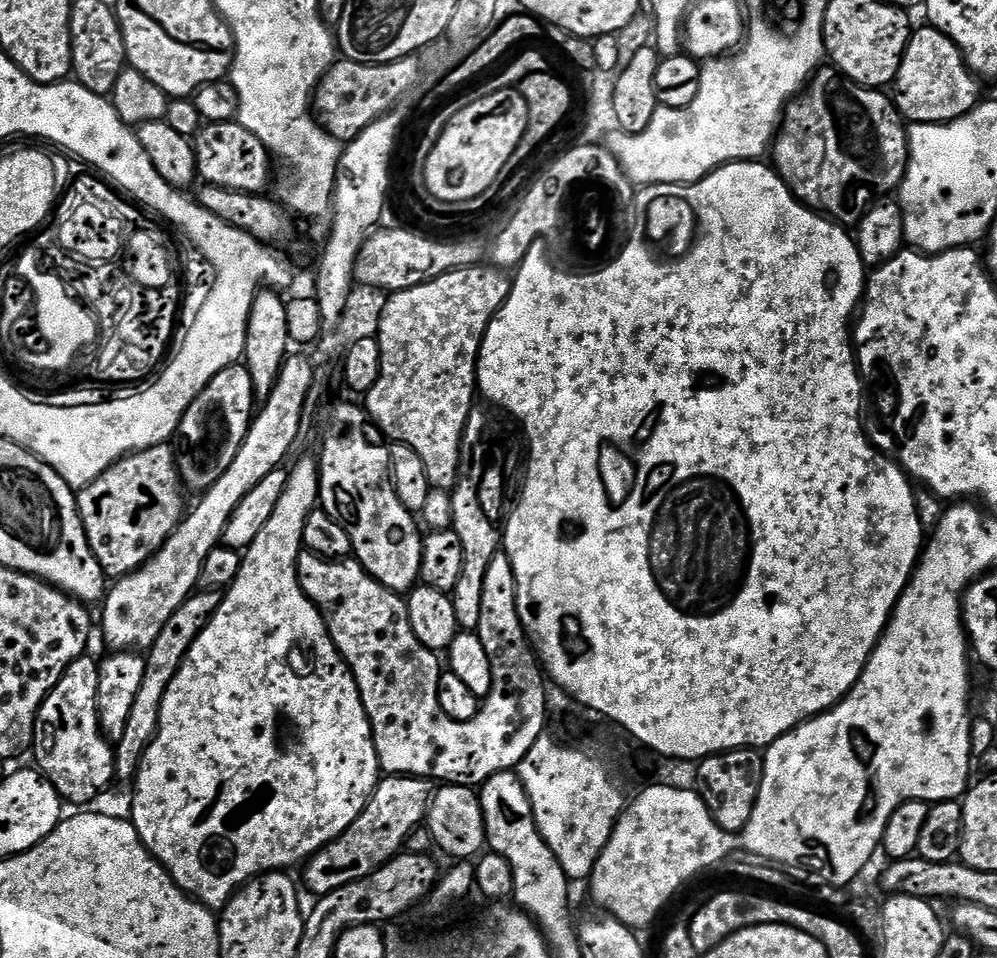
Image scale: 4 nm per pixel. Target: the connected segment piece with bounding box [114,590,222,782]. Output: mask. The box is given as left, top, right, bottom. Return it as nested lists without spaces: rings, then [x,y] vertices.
[[[203,590],[193,592],[186,598],[186,602],[182,602],[182,606],[178,606],[178,610],[174,610],[174,614],[170,614],[170,622],[162,626],[162,634],[158,634],[158,638],[154,638],[154,646],[147,649],[142,685],[135,698],[133,709],[130,710],[130,719],[126,722],[126,734],[122,734],[122,738],[114,744],[114,770],[117,781],[135,781],[142,758],[158,730],[161,700],[165,696],[165,690],[168,689],[174,674],[180,669],[176,660],[181,663],[184,661],[190,646],[194,646],[198,634],[202,634],[202,630],[218,610],[221,599],[219,591],[217,593],[203,592]]]

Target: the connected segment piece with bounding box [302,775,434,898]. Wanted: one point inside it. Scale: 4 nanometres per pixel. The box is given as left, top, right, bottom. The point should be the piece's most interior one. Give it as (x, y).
(400, 804)

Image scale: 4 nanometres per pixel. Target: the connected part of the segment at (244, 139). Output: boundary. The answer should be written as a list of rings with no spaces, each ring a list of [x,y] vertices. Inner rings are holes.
[[[223,120],[217,124],[208,122],[194,137],[196,150],[196,171],[205,184],[225,188],[228,191],[260,194],[274,176],[274,157],[267,146],[258,142],[250,130],[241,128],[239,123]]]

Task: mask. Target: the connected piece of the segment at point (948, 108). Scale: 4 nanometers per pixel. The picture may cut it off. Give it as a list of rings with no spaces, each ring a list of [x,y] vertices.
[[[931,26],[917,27],[908,40],[908,45],[902,58],[902,66],[894,81],[894,103],[901,117],[912,124],[945,124],[951,120],[962,118],[966,113],[973,112],[981,103],[981,81],[972,75],[964,55],[958,46],[946,34]]]

